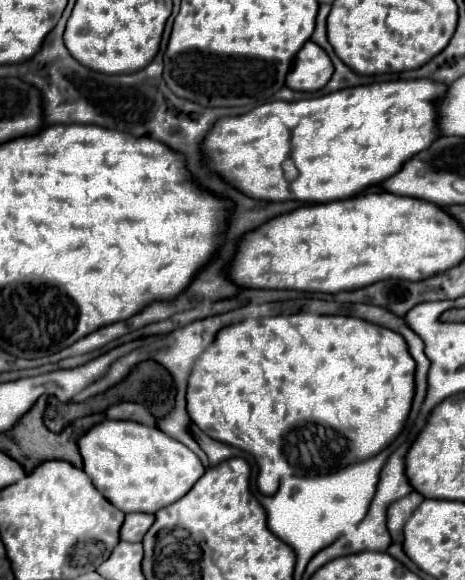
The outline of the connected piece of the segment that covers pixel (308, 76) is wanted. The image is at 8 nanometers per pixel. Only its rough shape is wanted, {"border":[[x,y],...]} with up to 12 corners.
{"border":[[308,40],[296,56],[286,86],[316,92],[328,84],[334,66]]}

